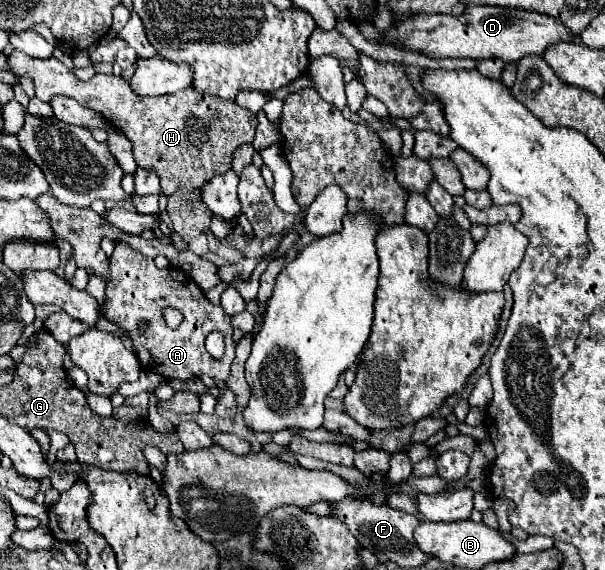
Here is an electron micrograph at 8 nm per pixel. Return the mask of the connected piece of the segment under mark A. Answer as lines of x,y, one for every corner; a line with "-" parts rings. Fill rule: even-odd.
118,241
114,247
114,255
110,257
110,273
112,281
106,283
106,319
130,333
136,357
144,371
158,373
166,379
190,379
200,375
208,375
220,381
228,379
230,365
234,361
230,315
226,315
220,305
212,305
188,273
176,267
158,269
154,259
148,261
142,253
134,251
124,241
-
166,307
178,309
184,315
178,329
166,327
-
210,331
220,331
224,335
226,351
220,359
212,359
204,349
204,339

